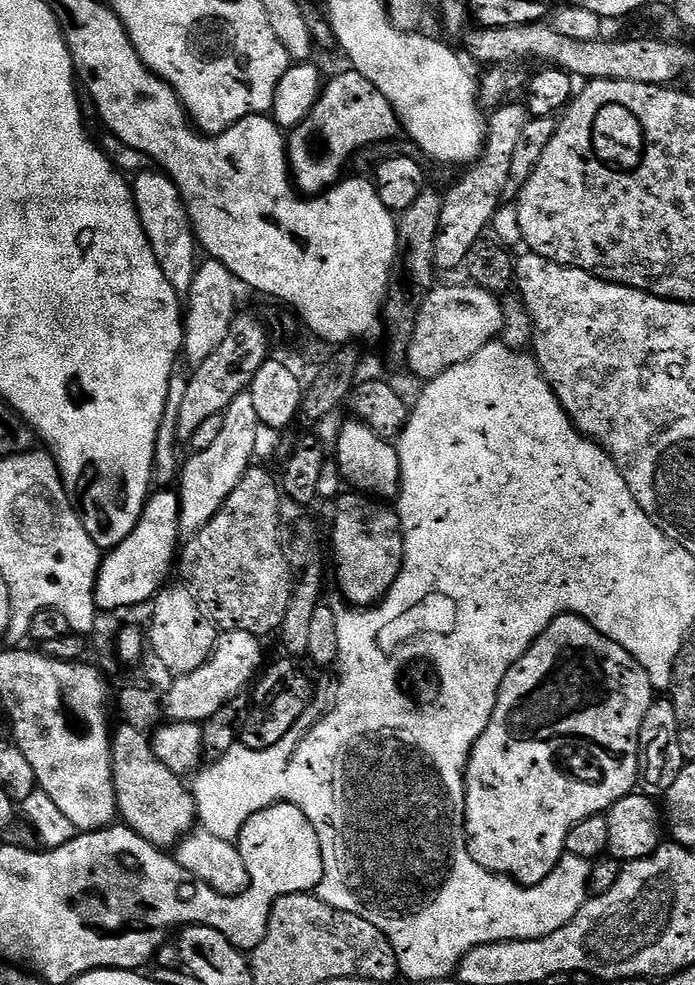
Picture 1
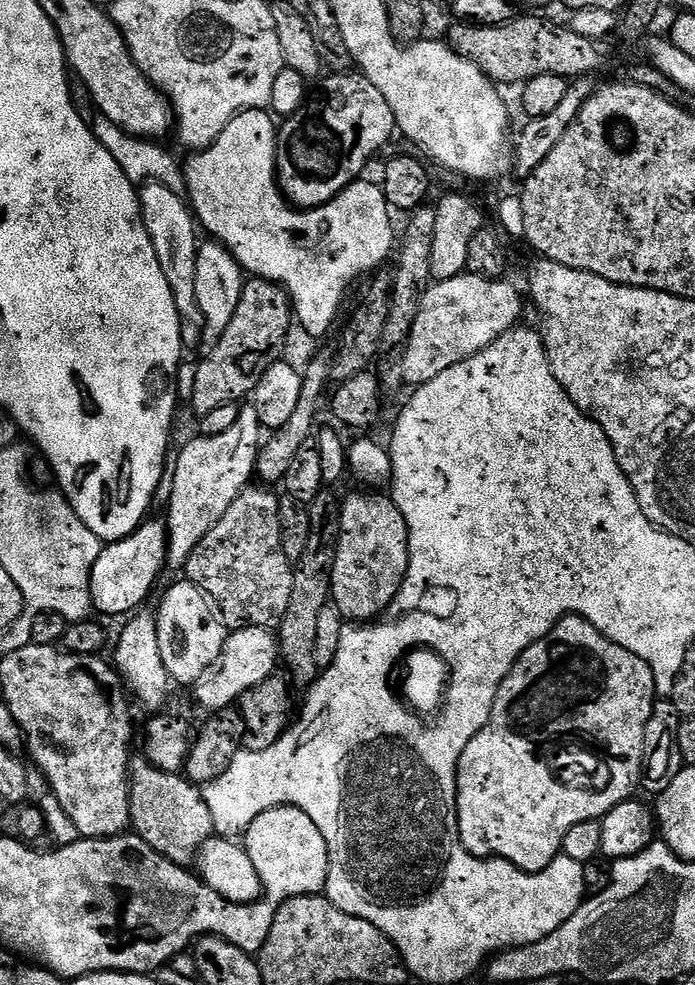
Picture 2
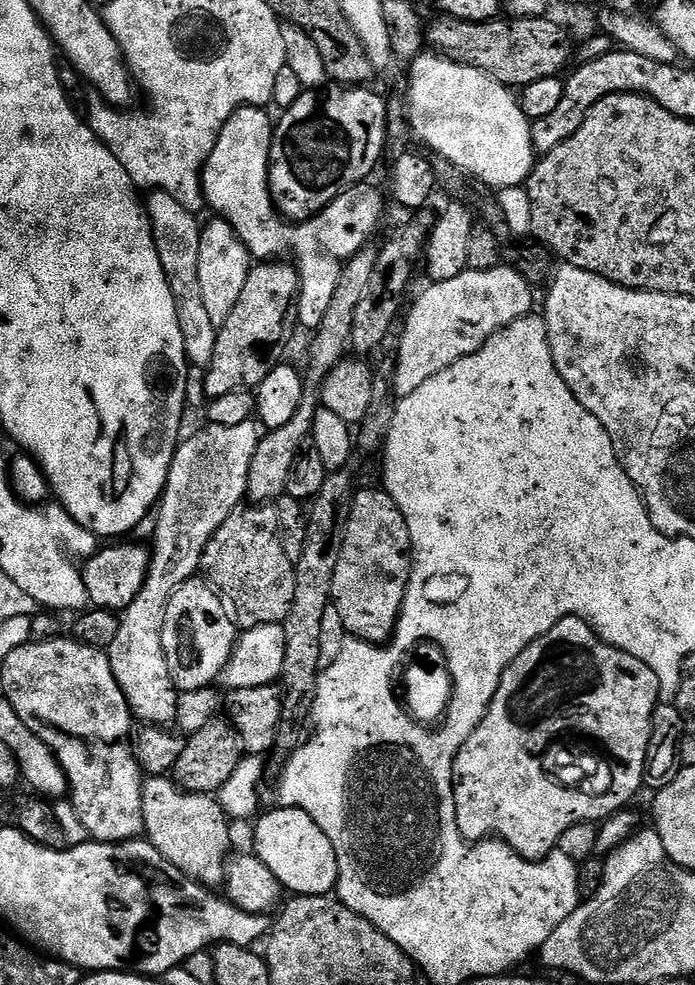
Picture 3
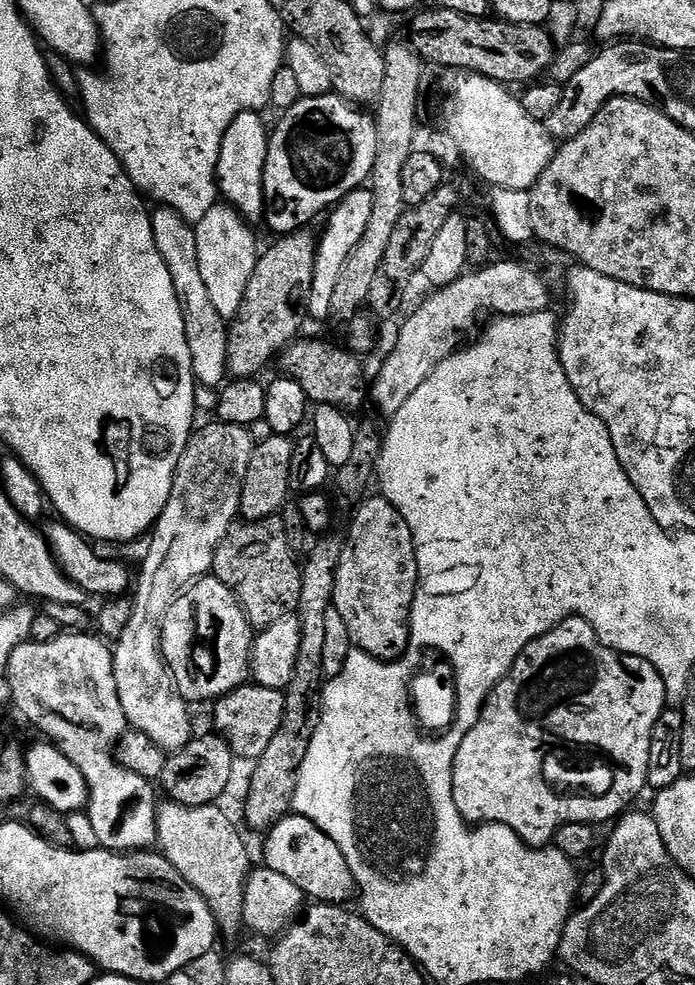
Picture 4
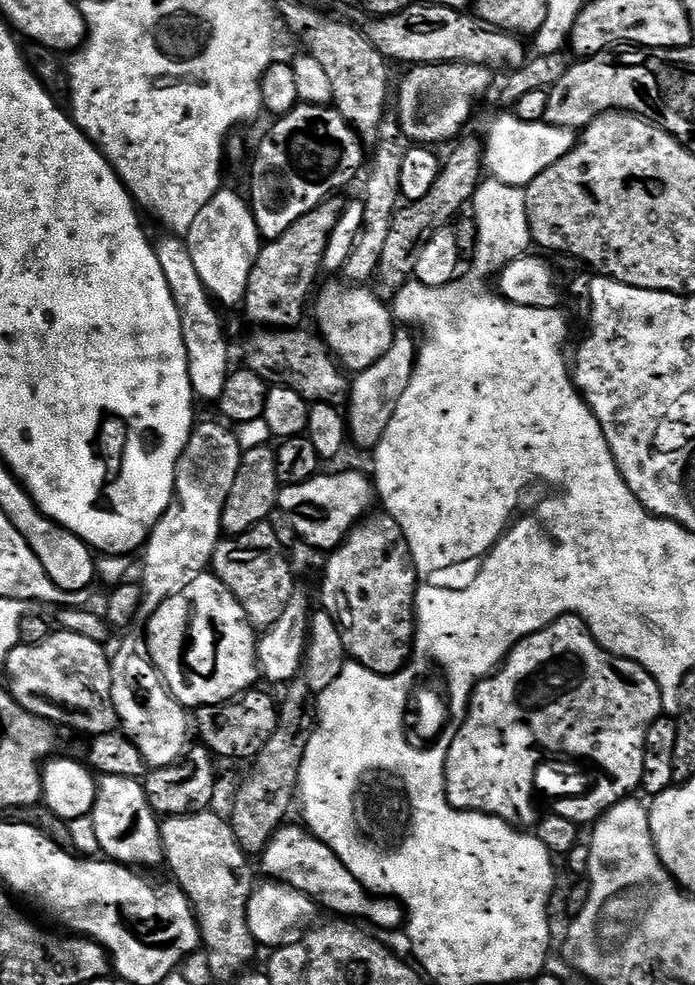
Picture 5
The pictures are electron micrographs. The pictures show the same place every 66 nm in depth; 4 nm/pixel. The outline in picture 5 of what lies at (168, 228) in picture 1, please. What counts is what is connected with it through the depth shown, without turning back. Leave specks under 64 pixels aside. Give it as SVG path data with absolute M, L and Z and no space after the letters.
M164 234L154 247L158 254L158 262L162 262L162 270L166 280L170 282L172 293L176 298L176 305L180 308L184 341L188 351L188 365L190 366L190 382L192 391L204 400L219 401L228 377L228 340L224 337L224 328L220 325L220 316L216 313L217 305L209 296L202 278L198 278L198 270L194 270L194 258L190 258L187 243L179 235Z

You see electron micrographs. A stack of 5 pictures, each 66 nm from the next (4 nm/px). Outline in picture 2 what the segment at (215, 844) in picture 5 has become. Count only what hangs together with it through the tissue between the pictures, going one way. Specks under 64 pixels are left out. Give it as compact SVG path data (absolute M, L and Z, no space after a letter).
M143 758L133 759L130 768L131 831L170 862L191 865L191 860L193 863L199 857L200 847L214 836L210 806L206 806L203 791L183 775L160 772Z

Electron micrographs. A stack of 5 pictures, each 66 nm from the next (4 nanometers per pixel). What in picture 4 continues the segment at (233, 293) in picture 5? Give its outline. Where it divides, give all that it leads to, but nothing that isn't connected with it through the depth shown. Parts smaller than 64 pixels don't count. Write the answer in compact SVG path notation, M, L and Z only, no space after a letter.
M231 206L211 208L206 218L202 218L202 222L198 222L194 227L198 242L198 270L202 270L202 282L206 282L206 290L209 291L214 310L225 322L231 322L236 319L242 306L246 282L250 282L250 274L254 274L258 255L256 236L248 229L251 227L244 217Z

